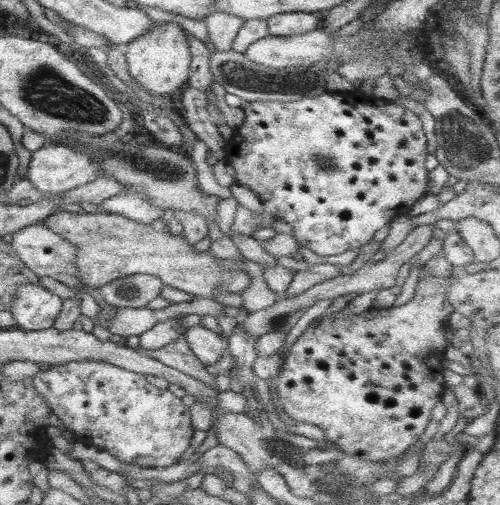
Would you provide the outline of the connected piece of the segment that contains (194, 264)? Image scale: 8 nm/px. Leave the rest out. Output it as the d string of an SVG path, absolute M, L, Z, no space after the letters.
M57 210L42 222L77 248L80 276L76 277L91 289L99 289L117 278L148 273L158 277L164 285L184 291L188 297L212 299L219 286L241 295L251 283L250 274L241 269L226 270L211 250L195 251L185 237L173 235L162 219L142 224L119 214Z

